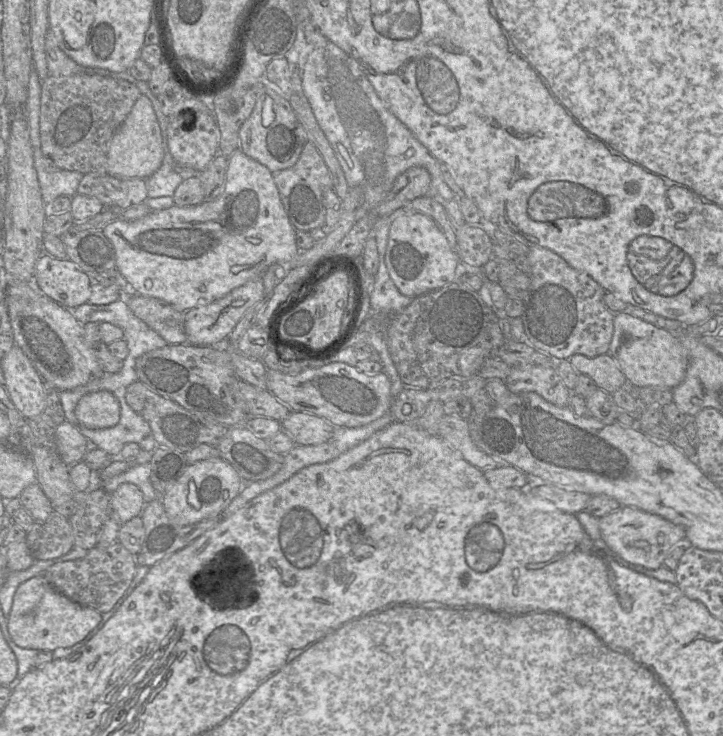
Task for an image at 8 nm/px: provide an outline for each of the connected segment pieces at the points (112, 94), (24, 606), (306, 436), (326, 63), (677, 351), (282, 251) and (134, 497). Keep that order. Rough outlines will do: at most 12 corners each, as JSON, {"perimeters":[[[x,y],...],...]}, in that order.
{"perimeters":[[[75,74],[42,81],[43,155],[105,175],[110,141],[142,95]],[[43,576],[16,590],[12,641],[54,651],[103,620]],[[295,411],[281,426],[294,445],[322,444],[335,428]],[[314,48],[302,87],[368,211],[411,167],[457,198],[439,162],[359,63]],[[625,312],[607,353],[628,384],[674,389],[688,366],[676,334]],[[273,173],[103,229],[140,295],[186,312],[298,253]],[[123,483],[109,496],[110,515],[124,524],[141,515],[144,495]]]}

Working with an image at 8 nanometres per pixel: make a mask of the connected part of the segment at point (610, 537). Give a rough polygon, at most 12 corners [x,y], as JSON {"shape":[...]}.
{"shape":[[630,506],[599,518],[605,548],[658,569],[685,528]]}

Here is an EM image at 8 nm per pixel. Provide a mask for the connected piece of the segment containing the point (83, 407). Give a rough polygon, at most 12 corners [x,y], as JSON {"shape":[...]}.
{"shape":[[109,391],[85,394],[75,408],[90,429],[114,427],[120,404]]}

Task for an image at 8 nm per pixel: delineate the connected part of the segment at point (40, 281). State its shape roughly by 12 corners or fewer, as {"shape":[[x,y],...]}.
{"shape":[[43,252],[34,282],[67,309],[89,301],[92,279]]}

